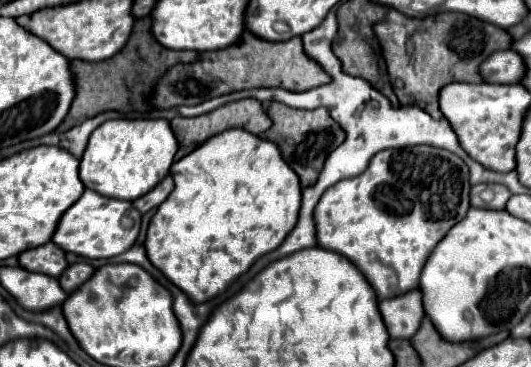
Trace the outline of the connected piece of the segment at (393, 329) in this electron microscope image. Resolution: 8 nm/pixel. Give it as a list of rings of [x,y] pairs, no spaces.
[[[412,290],[400,298],[390,298],[380,302],[380,312],[390,338],[412,338],[424,316],[422,292]]]

